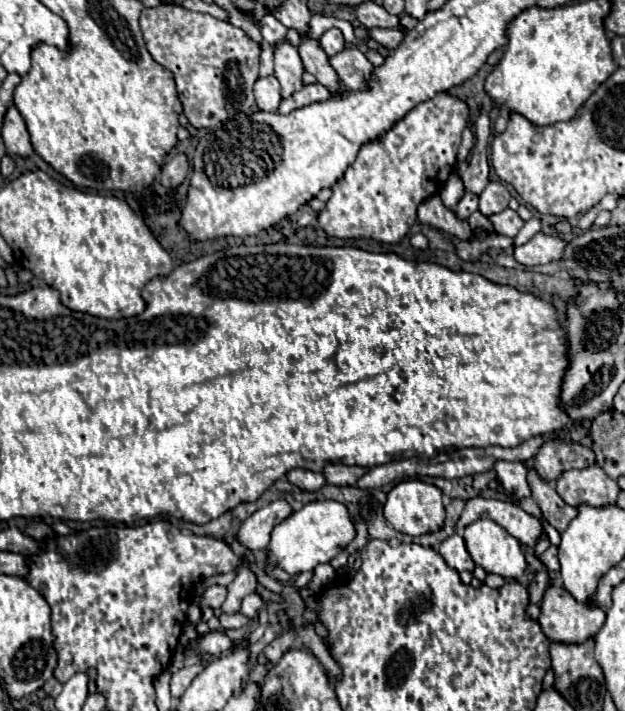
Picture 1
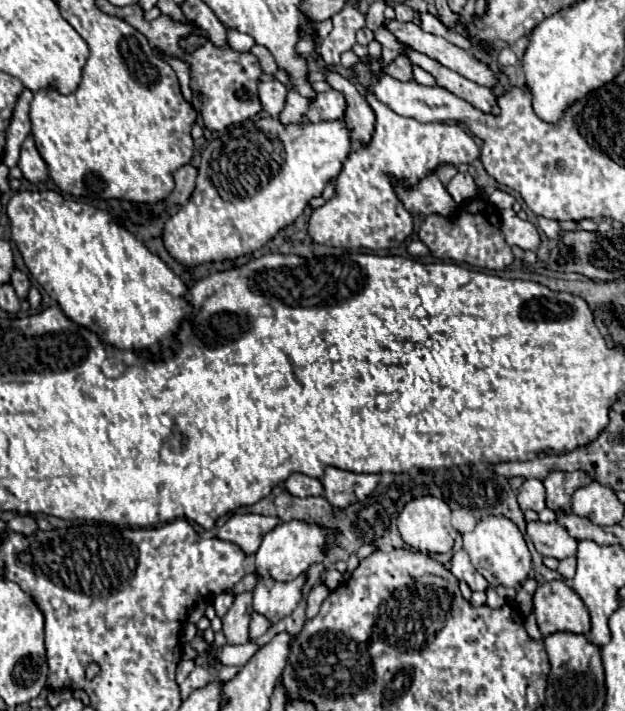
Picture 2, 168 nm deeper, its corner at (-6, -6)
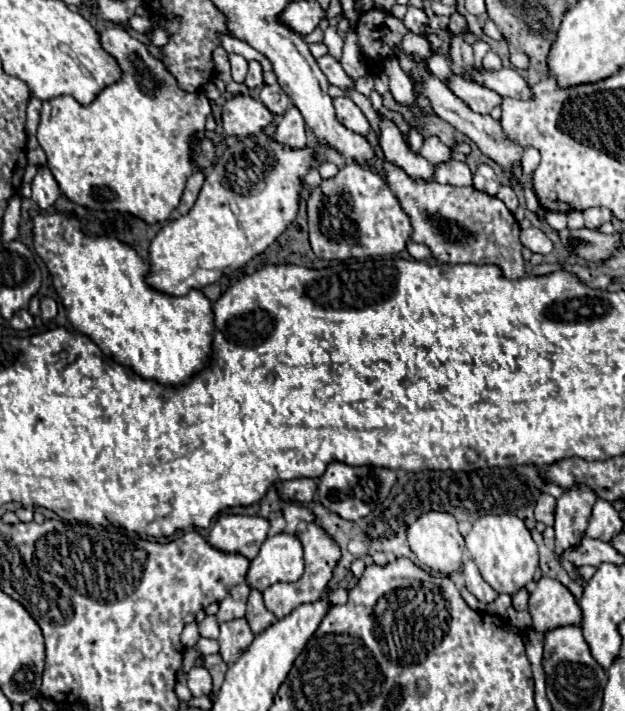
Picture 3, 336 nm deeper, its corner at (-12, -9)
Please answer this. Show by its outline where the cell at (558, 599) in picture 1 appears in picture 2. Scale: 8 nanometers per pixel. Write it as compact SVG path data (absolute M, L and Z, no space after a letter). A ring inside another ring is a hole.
M546 581L538 585L534 593L534 615L544 637L556 631L590 631L590 615L586 605L564 581Z

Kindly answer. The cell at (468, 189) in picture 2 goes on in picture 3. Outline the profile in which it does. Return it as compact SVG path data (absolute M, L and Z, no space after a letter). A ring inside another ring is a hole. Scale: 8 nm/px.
M450 160L446 164L436 164L436 182L450 186L470 186L472 172L464 162Z

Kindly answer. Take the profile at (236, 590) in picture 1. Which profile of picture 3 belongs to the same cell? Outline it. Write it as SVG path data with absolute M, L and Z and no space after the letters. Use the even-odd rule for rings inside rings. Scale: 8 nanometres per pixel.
M236 618L230 622L224 622L220 626L220 654L228 664L234 664L252 644L254 634L246 622L246 618Z

